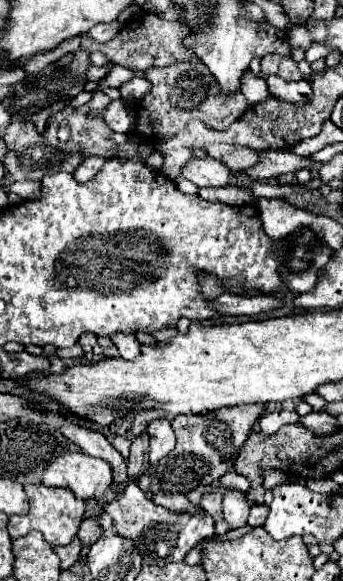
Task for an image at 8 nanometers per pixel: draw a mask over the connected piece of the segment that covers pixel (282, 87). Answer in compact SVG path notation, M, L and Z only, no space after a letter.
M268 77L268 89L270 93L294 103L306 103L310 99L310 85L306 81L282 81L280 77Z

